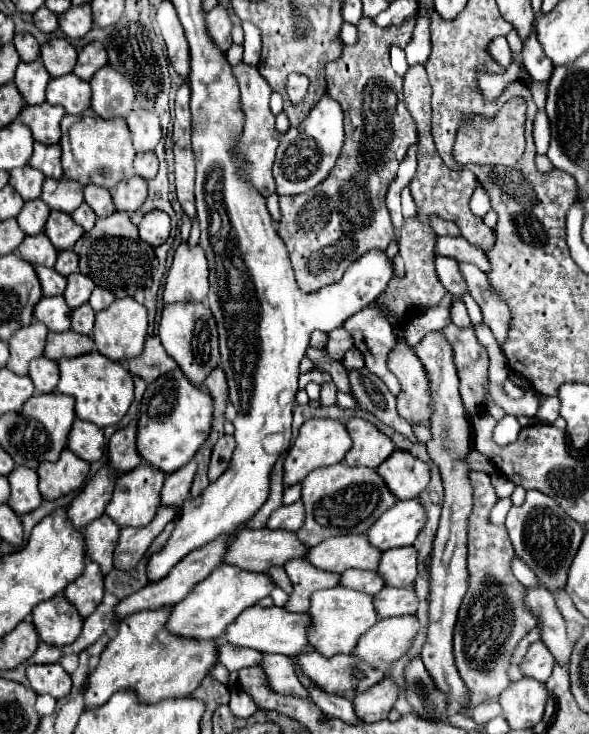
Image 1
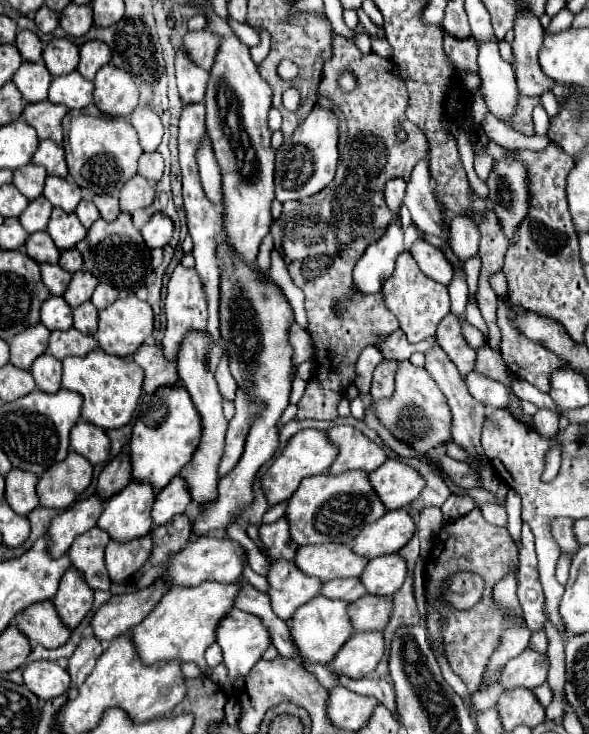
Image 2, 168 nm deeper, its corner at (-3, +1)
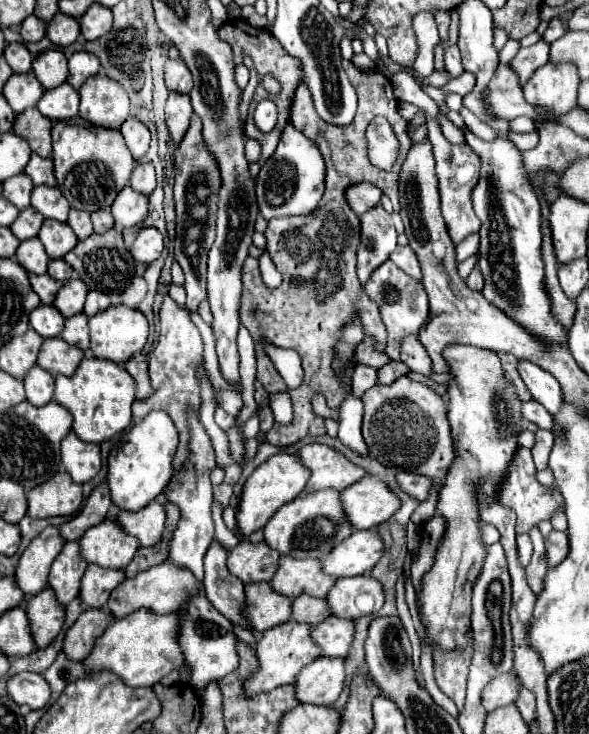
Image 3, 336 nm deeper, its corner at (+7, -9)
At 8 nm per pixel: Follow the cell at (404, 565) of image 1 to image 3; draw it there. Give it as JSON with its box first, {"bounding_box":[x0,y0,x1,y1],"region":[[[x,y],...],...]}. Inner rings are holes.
{"bounding_box":[328,575,384,619],"region":[[[356,575],[338,579],[334,589],[328,593],[328,603],[338,617],[358,619],[372,615],[384,605],[384,587],[370,575]]]}

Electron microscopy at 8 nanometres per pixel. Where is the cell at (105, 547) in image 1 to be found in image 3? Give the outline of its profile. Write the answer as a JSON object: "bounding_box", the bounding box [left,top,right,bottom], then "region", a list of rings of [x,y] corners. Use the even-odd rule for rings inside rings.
{"bounding_box":[48,541,88,605],"region":[[[68,541],[52,563],[48,577],[48,583],[56,591],[56,597],[58,601],[62,601],[62,605],[68,605],[80,595],[80,581],[86,567],[88,563],[80,553],[78,541]]]}

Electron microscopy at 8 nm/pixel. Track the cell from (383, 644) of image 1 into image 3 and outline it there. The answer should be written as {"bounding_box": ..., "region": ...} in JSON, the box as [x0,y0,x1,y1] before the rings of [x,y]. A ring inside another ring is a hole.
{"bounding_box":[296,657,346,705],"region":[[[318,657],[302,669],[296,679],[298,699],[302,703],[332,705],[346,685],[346,659],[344,657]]]}

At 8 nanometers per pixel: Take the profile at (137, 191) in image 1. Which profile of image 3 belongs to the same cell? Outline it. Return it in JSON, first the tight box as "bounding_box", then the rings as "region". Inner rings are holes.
{"bounding_box":[112,185,148,227],"region":[[[126,185],[112,203],[112,215],[122,227],[134,227],[148,215],[148,197]]]}

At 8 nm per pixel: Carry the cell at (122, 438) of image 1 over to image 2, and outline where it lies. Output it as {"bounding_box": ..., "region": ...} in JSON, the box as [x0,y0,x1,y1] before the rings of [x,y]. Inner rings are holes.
{"bounding_box":[96,453,132,501],"region":[[[120,453],[116,459],[112,459],[100,473],[98,477],[98,487],[96,487],[96,495],[106,501],[112,495],[116,495],[118,491],[122,491],[128,483],[132,481],[132,473],[130,473],[130,457],[128,453]]]}

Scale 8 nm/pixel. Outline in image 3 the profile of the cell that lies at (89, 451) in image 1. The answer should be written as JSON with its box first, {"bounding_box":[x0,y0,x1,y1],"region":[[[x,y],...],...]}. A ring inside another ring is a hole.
{"bounding_box":[62,431,100,483],"region":[[[70,431],[62,439],[62,465],[76,483],[90,481],[100,471],[100,445],[86,443]]]}

